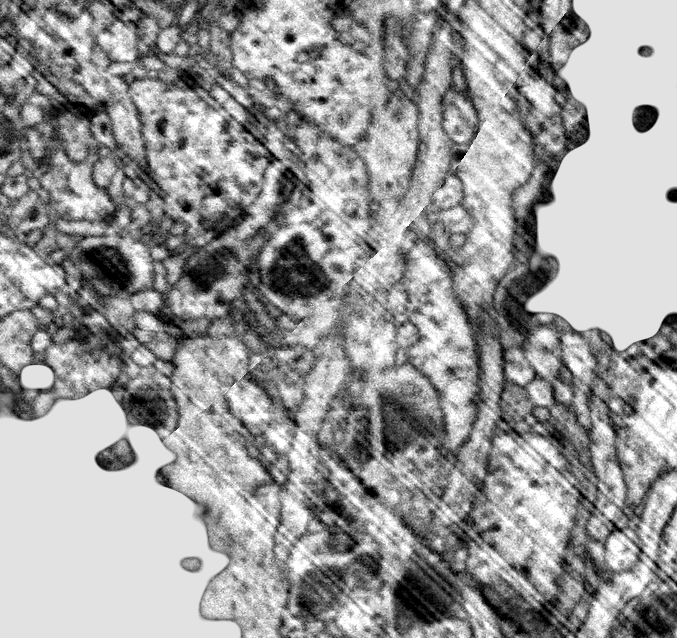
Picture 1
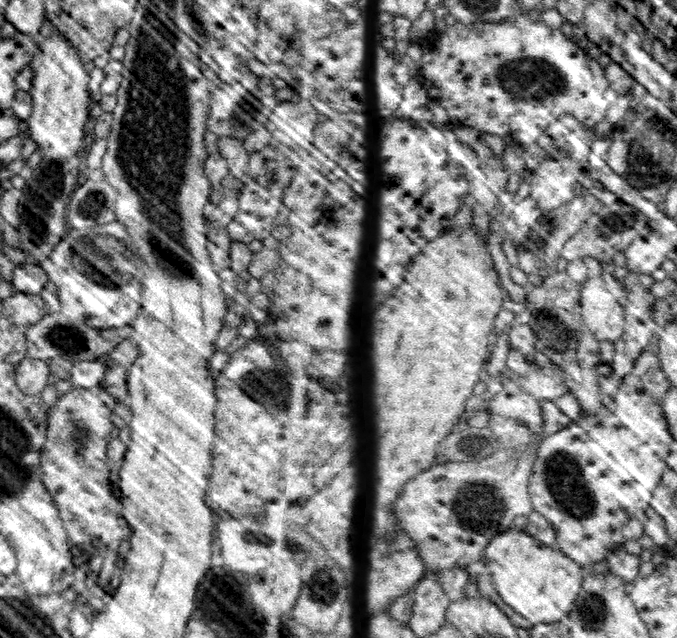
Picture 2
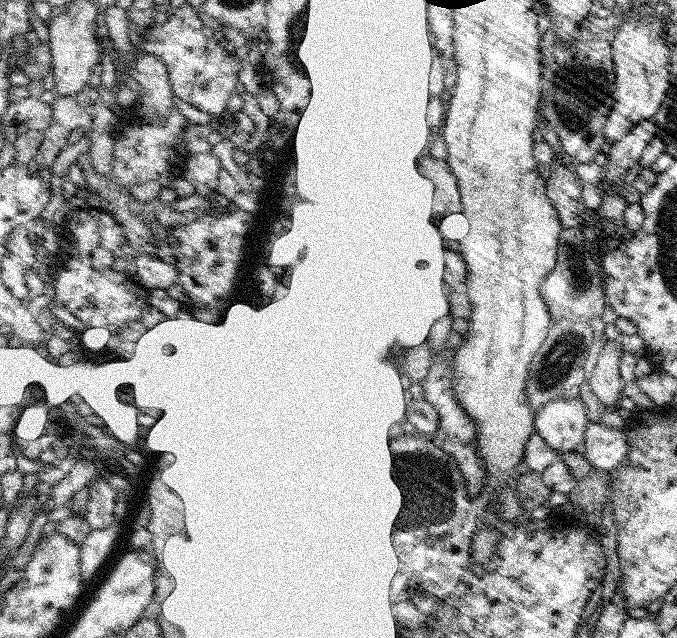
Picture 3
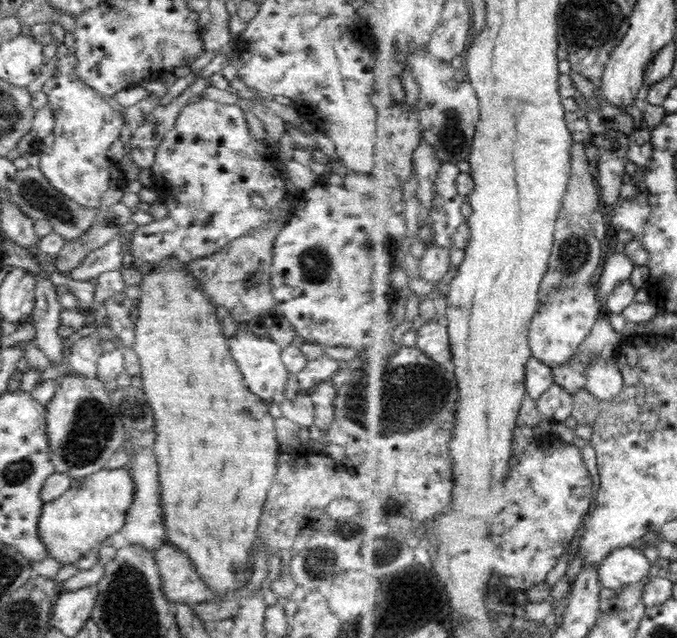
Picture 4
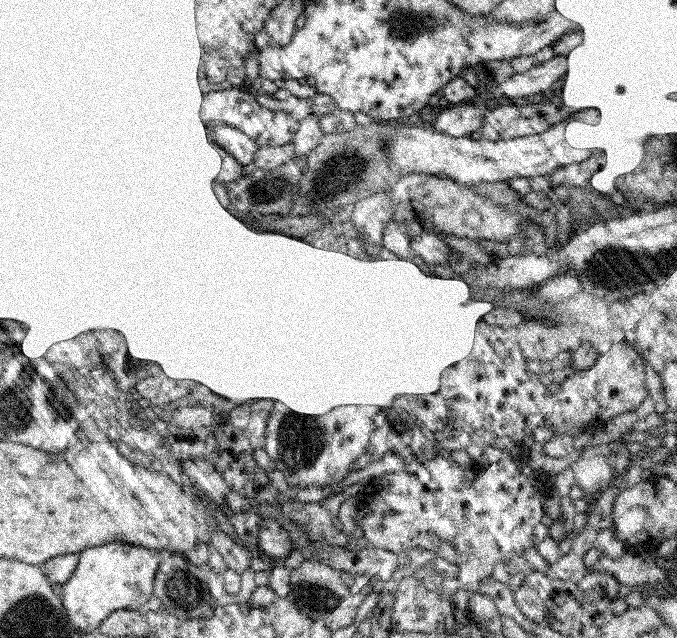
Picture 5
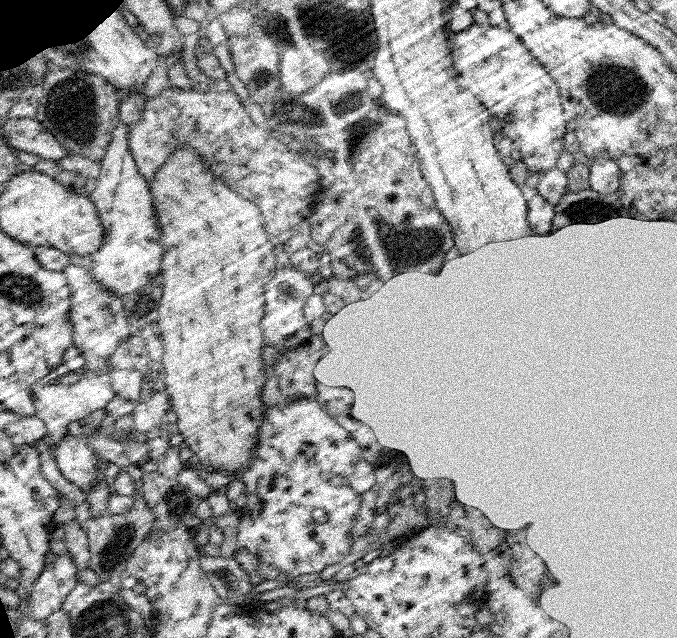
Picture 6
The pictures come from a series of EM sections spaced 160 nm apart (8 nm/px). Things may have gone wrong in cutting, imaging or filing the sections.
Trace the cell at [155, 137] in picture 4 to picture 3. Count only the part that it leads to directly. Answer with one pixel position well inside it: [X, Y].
[152, 274]

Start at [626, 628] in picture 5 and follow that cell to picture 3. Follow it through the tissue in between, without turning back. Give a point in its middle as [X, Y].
[73, 49]

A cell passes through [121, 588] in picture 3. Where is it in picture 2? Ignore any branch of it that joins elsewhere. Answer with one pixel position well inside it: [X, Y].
[542, 584]

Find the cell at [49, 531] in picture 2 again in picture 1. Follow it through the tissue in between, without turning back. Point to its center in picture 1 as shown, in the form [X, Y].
[663, 418]

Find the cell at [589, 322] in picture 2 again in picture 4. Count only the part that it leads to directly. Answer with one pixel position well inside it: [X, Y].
[14, 297]

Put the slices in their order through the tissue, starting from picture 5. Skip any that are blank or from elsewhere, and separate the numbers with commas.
5, 1, 3, 4, 6, 2

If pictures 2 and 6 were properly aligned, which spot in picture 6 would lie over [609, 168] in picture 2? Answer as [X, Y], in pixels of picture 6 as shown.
[137, 613]

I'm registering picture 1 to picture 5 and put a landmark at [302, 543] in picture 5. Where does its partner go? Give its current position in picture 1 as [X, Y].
[184, 282]

